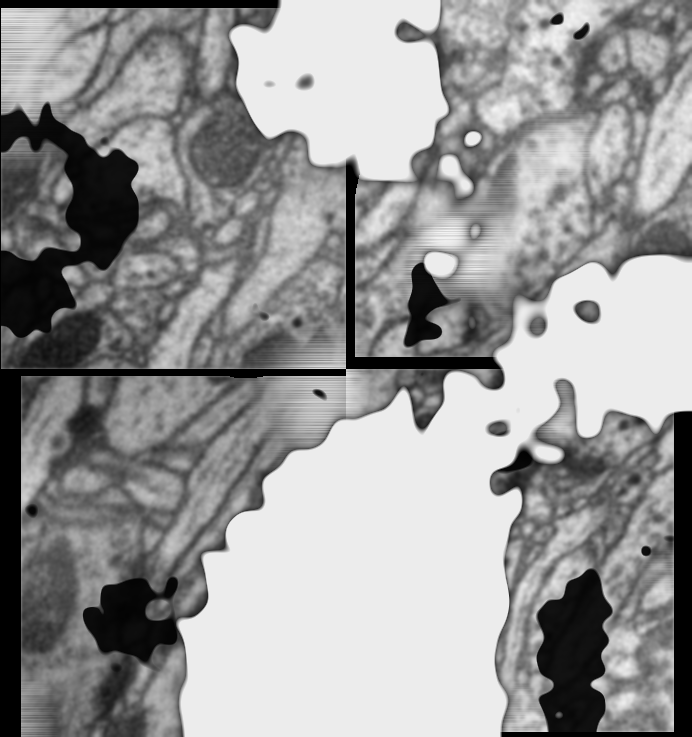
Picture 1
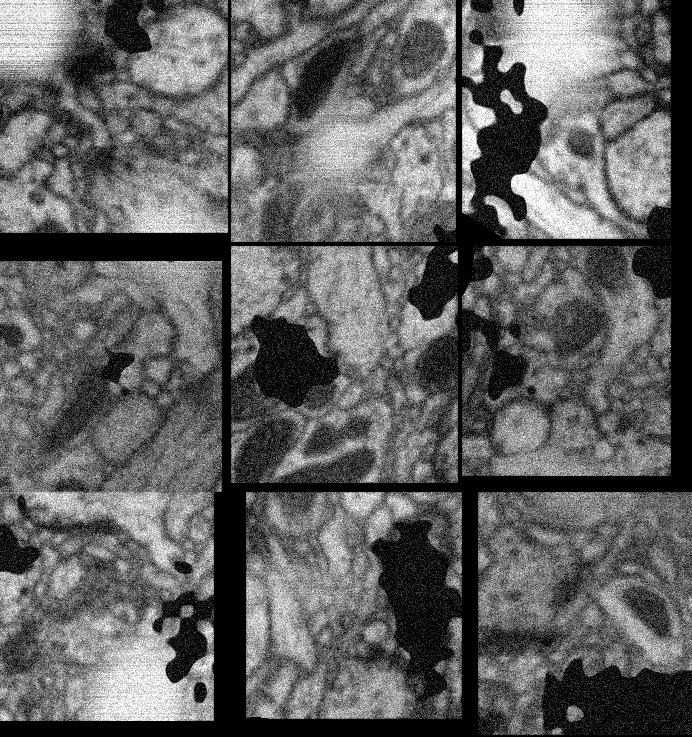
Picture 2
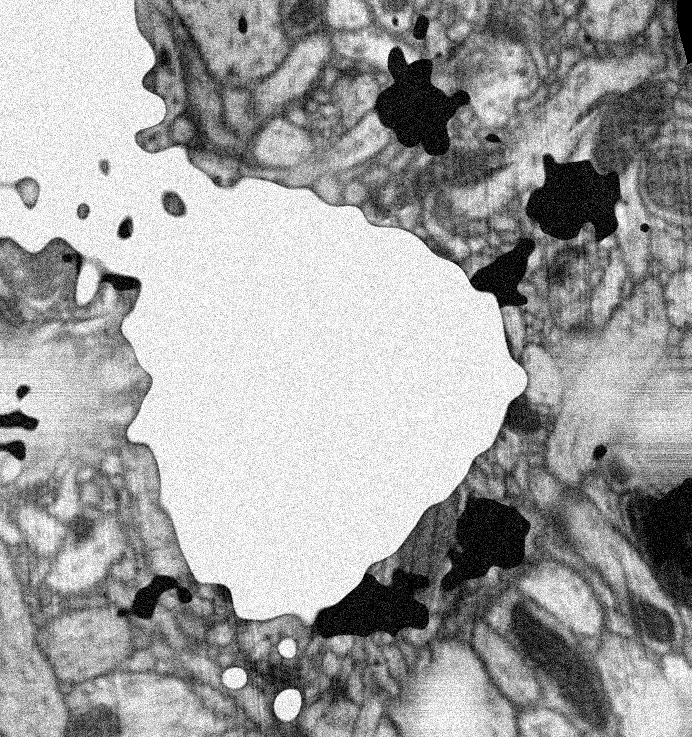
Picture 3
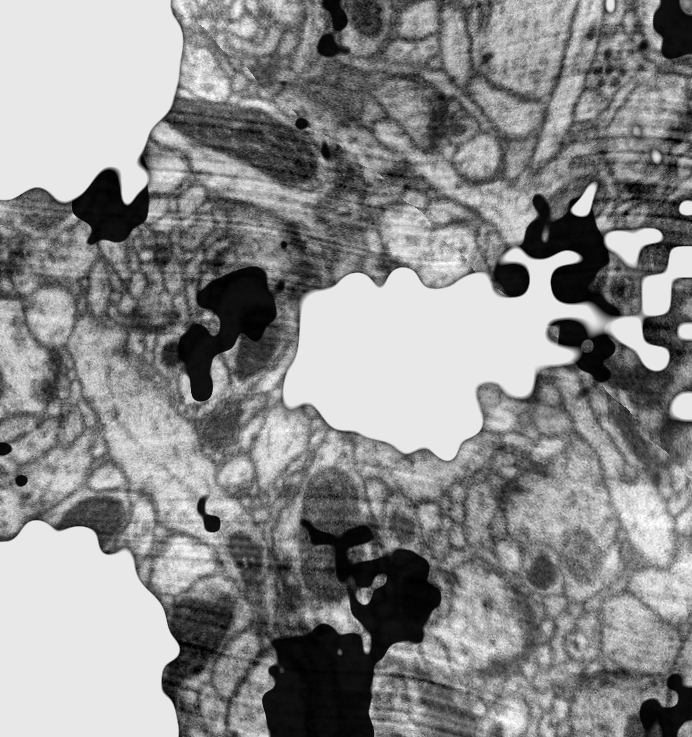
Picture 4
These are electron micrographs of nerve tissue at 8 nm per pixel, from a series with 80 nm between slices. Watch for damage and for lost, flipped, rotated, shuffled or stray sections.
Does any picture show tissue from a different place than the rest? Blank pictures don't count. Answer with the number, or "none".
1

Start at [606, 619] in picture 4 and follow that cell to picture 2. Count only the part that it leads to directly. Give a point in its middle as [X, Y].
[130, 423]

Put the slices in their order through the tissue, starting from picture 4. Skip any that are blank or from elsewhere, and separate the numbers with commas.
4, 3, 2

